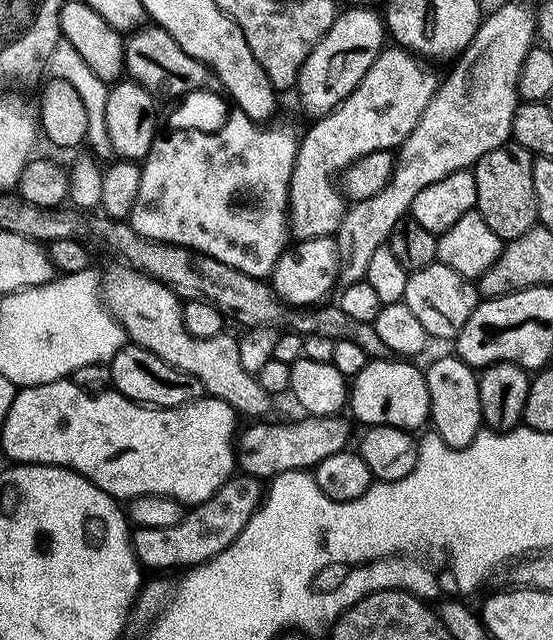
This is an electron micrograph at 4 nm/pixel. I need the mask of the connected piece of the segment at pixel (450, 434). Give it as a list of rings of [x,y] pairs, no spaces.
[[[450,356],[435,359],[430,366],[424,367],[424,372],[429,397],[429,422],[432,429],[451,448],[461,450],[467,444],[471,444],[483,429],[477,383],[478,371],[466,364],[462,358]]]

